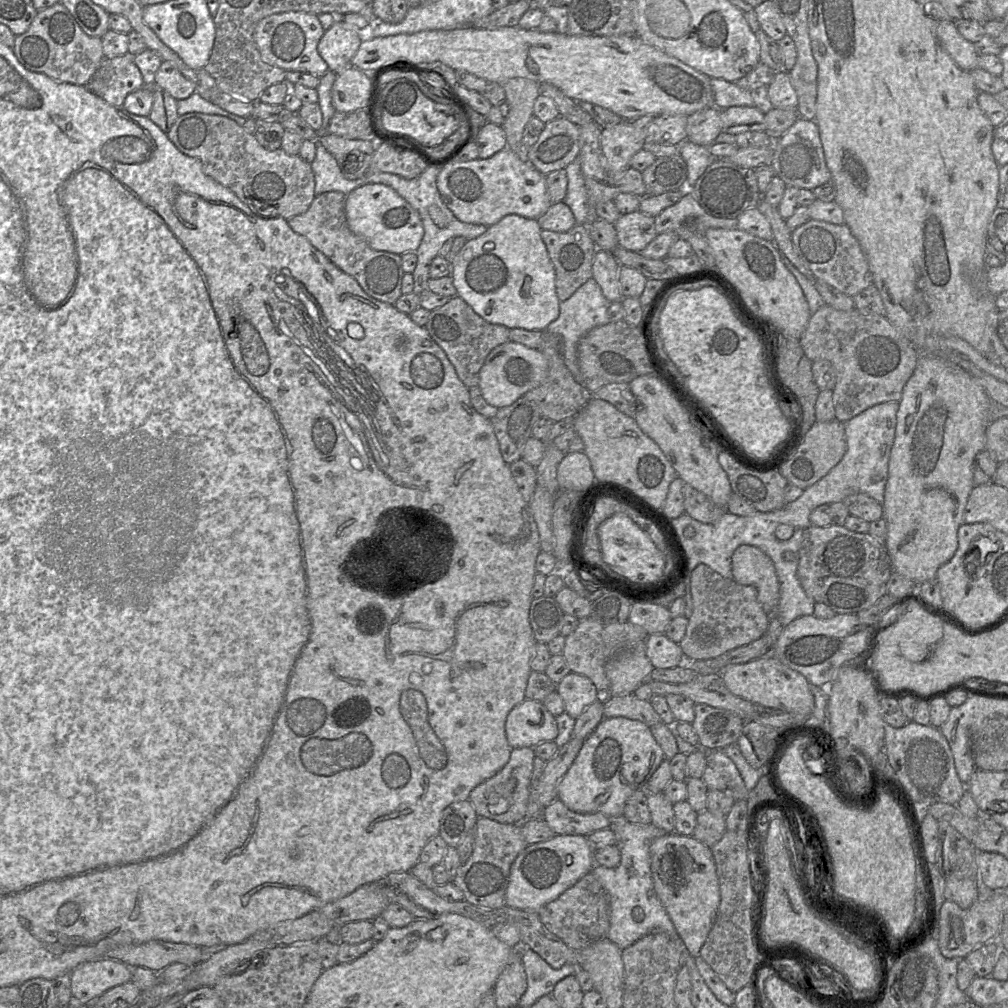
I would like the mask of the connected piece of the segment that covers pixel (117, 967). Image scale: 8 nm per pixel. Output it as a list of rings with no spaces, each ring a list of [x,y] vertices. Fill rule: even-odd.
[[[116,959],[85,962],[71,972],[73,1000],[91,1004],[111,988],[132,980],[132,968]]]

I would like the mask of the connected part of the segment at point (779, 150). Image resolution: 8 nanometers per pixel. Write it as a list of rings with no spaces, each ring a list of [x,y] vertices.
[[[799,117],[778,140],[774,141],[774,154],[769,164],[774,176],[779,177],[786,187],[812,191],[831,180],[831,174],[825,163],[819,129],[814,120]]]

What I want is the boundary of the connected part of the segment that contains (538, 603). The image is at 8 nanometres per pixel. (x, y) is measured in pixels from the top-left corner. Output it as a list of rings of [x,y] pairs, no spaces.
[[[554,597],[533,598],[529,609],[529,622],[537,642],[548,643],[560,634],[564,612]]]

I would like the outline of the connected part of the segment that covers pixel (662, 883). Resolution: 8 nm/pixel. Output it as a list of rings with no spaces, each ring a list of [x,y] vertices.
[[[667,833],[651,842],[651,873],[656,894],[692,957],[697,957],[717,916],[720,887],[710,847],[692,836]]]

